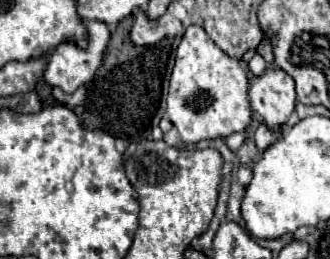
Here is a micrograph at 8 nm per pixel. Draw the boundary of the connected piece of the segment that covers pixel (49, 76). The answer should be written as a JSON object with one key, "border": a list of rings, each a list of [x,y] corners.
{"border":[[[87,21],[85,27],[87,27],[87,47],[85,49],[81,49],[73,41],[65,41],[65,43],[57,45],[55,51],[49,57],[49,65],[47,65],[47,71],[45,71],[45,81],[49,85],[61,87],[65,93],[73,93],[77,87],[89,83],[95,77],[95,71],[99,69],[99,65],[103,61],[105,47],[109,43],[109,29],[107,29],[105,23],[101,23],[101,21]]]}

